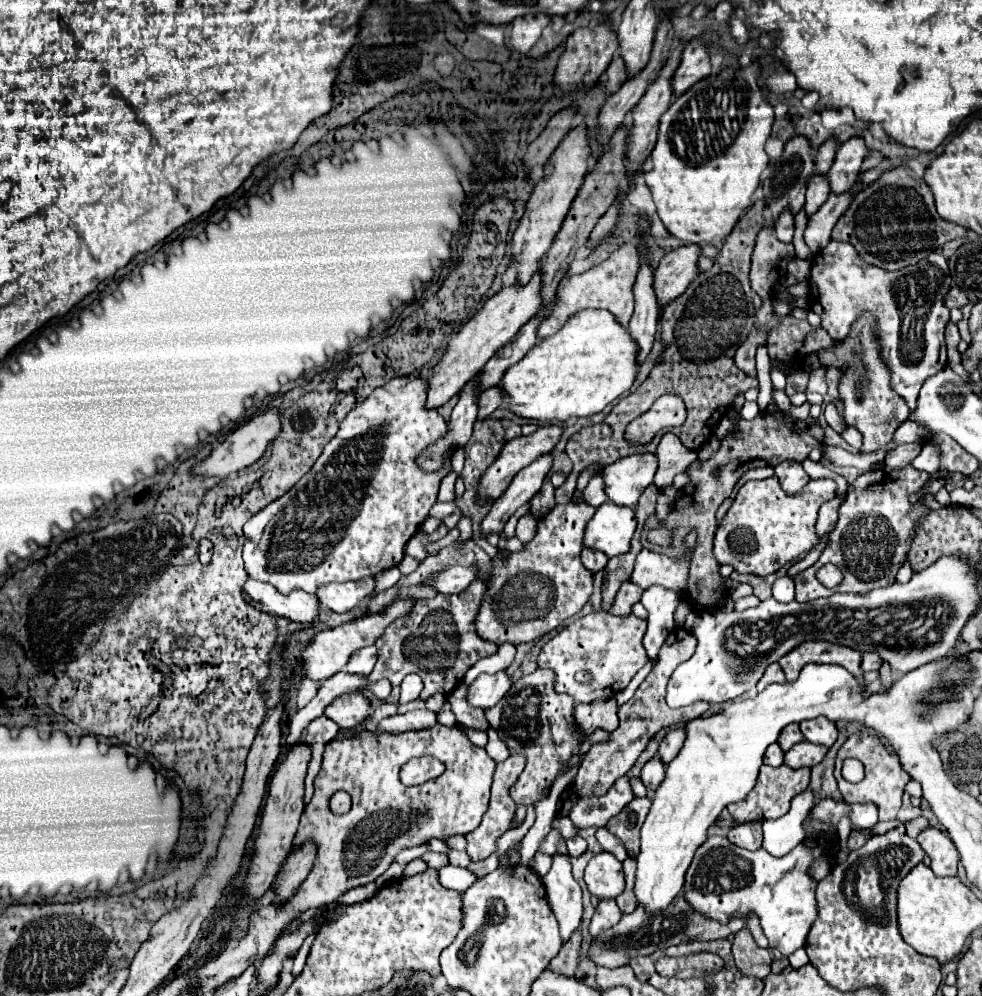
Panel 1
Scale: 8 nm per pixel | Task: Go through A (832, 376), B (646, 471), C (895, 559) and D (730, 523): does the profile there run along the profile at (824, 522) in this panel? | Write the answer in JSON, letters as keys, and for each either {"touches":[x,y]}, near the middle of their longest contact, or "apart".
{"A":"apart","B":"apart","C":{"touches":[837,515]},"D":{"touches":[817,516]}}

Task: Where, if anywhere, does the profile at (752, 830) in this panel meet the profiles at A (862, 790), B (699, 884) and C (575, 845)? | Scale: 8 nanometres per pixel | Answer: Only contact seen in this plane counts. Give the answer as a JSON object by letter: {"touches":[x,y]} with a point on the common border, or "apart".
{"A":"apart","B":{"touches":[739,846]},"C":"apart"}

